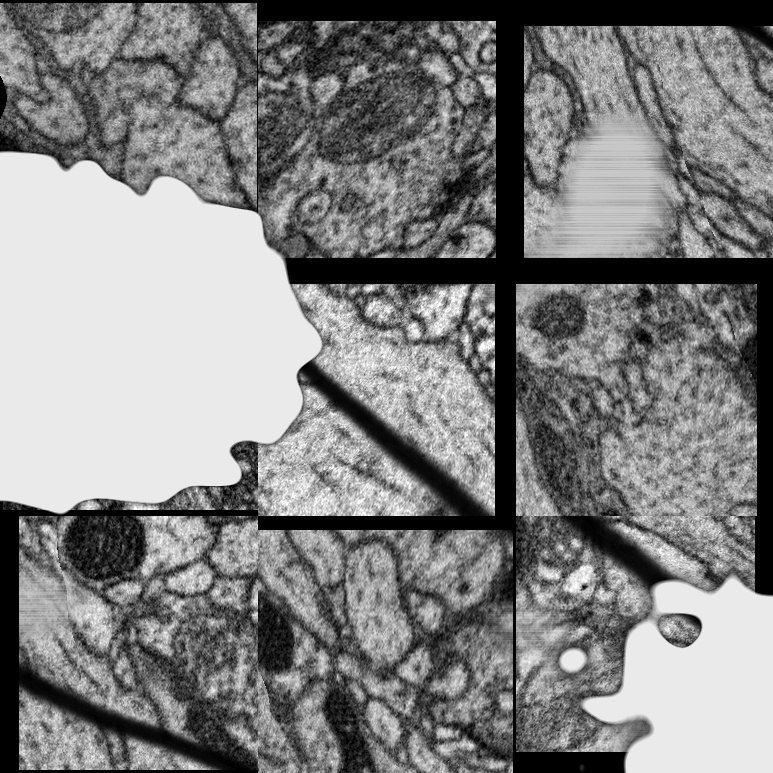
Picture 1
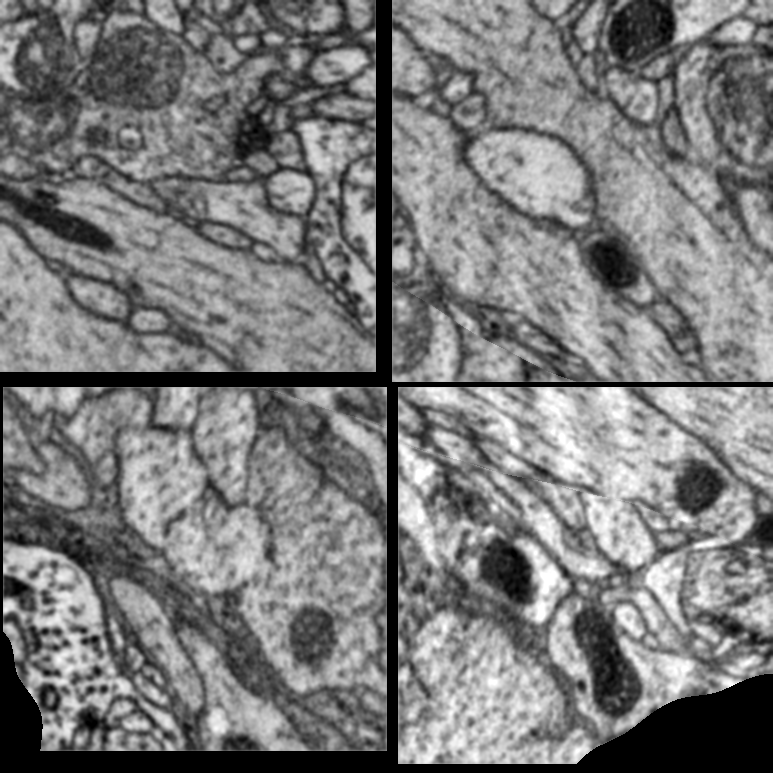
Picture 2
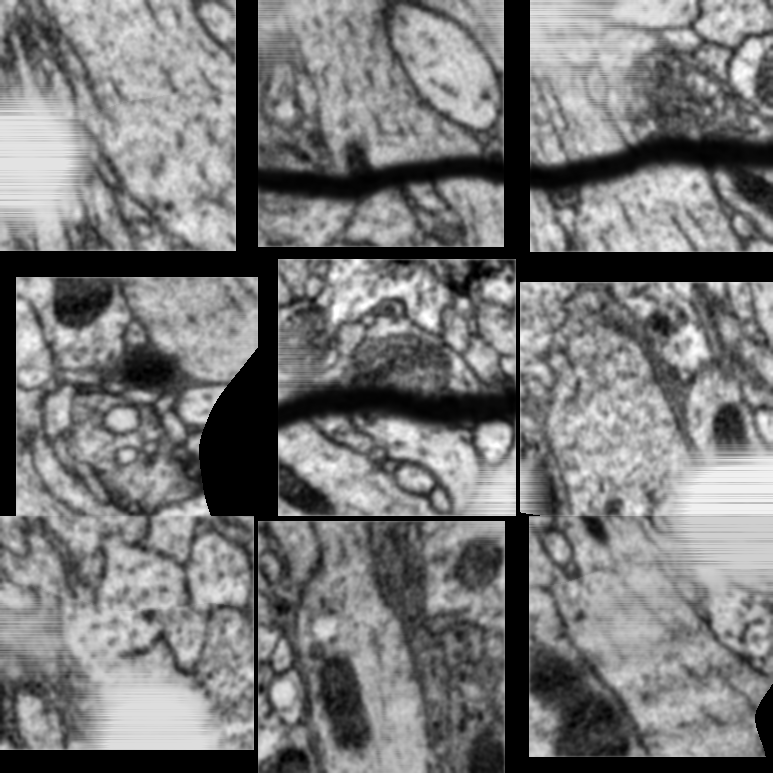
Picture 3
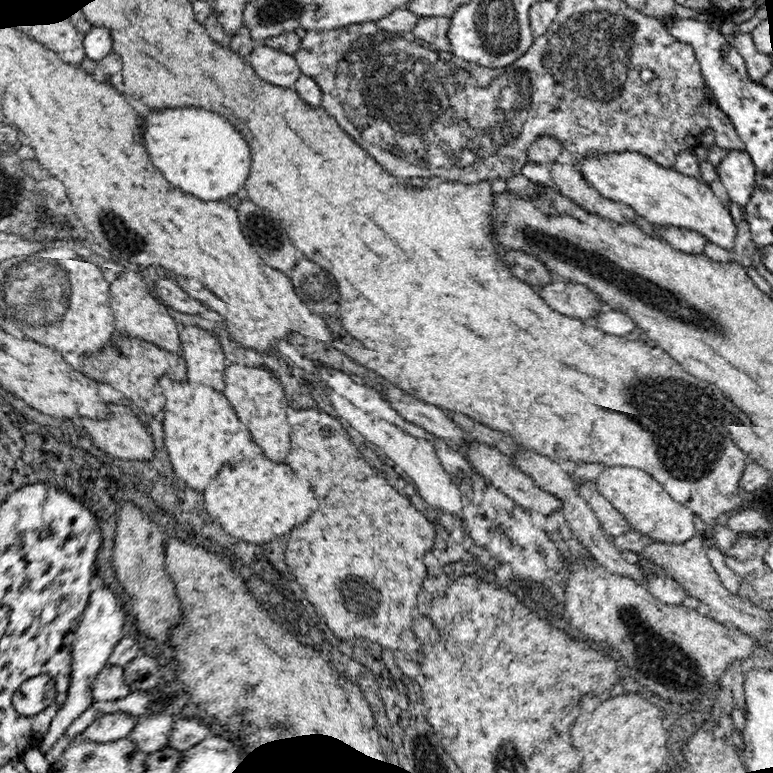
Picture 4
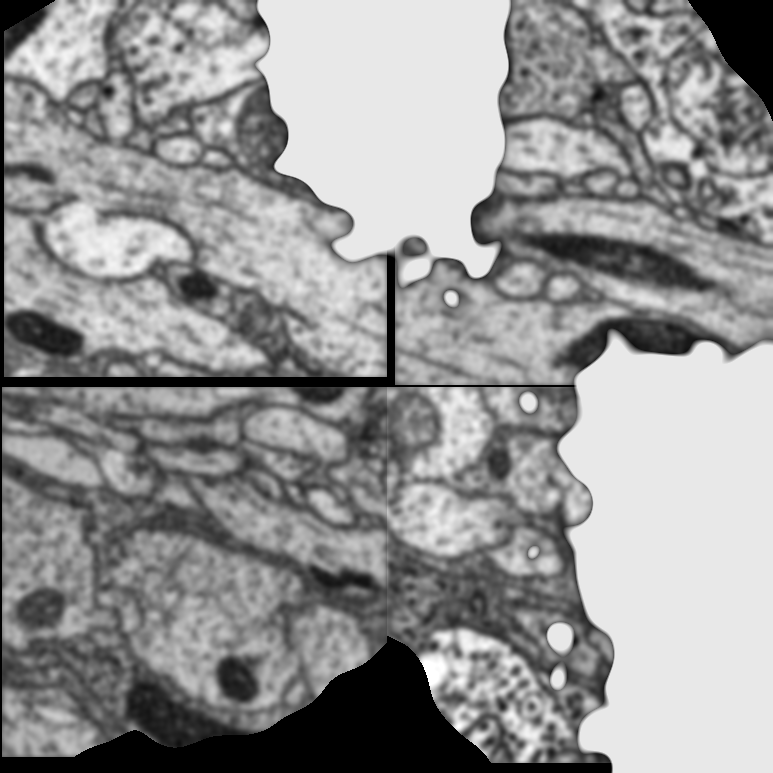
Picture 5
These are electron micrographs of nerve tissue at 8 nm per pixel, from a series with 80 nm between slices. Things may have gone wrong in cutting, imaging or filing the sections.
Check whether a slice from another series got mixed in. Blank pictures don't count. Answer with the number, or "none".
none

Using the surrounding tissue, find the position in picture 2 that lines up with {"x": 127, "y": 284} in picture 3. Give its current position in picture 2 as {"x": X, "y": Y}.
{"x": 740, "y": 467}

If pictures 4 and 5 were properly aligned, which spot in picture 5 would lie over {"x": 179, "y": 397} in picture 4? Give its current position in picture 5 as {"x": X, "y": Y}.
{"x": 569, "y": 492}

